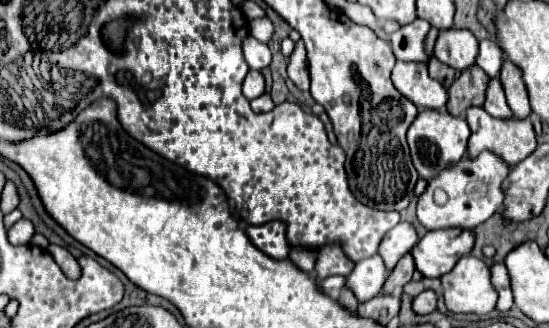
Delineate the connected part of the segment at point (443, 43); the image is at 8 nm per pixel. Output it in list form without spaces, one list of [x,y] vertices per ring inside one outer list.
[[[451,28],[449,32],[439,32],[439,38],[435,42],[435,58],[457,72],[473,68],[477,52],[479,42],[469,30]]]

